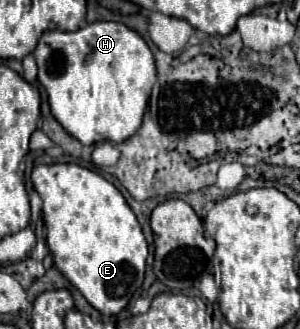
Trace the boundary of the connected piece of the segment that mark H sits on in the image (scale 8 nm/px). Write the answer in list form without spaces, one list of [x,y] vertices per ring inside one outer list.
[[[93,22],[75,32],[45,32],[33,52],[39,66],[39,82],[49,96],[51,114],[57,122],[79,142],[95,144],[103,140],[123,142],[137,132],[143,120],[143,112],[149,102],[151,88],[155,84],[155,60],[147,42],[139,32],[127,28],[121,22]]]

